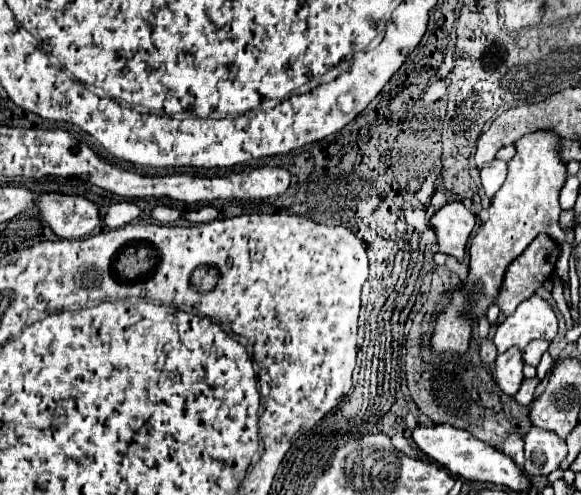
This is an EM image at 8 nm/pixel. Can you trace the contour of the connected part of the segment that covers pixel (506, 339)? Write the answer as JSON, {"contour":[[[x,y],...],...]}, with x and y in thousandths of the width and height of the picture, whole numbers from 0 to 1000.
{"contour":[[[929,598],[902,606],[881,638],[874,638],[850,675],[857,711],[871,711],[881,699],[902,703],[912,687],[940,683],[954,687],[960,671],[960,642],[954,622]]]}

